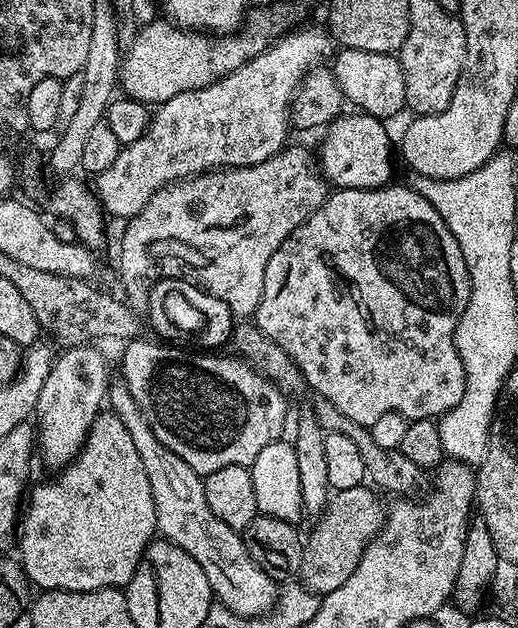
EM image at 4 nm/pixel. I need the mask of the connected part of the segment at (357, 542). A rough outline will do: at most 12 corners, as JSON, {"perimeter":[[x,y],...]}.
{"perimeter":[[365,485],[333,491],[301,549],[318,597],[355,573],[387,511]]}

